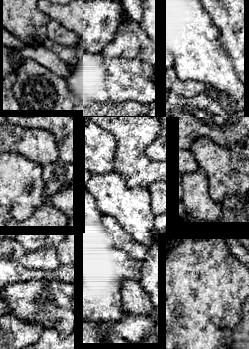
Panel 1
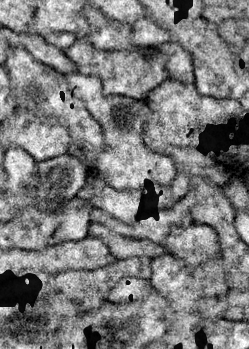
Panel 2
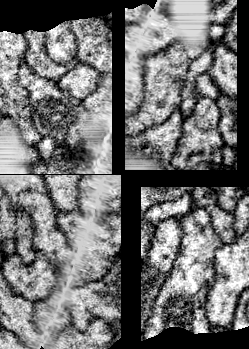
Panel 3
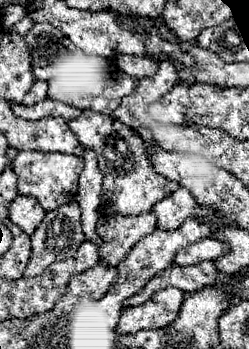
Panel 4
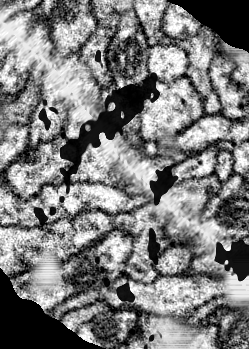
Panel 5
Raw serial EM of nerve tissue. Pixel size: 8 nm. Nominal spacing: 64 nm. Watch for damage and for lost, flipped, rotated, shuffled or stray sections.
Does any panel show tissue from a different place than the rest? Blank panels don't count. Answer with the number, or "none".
none

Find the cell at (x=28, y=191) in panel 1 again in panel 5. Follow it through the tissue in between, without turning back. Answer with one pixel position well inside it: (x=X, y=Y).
(x=165, y=63)

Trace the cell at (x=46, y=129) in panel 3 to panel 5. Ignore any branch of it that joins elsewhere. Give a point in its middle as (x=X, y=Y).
(x=126, y=55)

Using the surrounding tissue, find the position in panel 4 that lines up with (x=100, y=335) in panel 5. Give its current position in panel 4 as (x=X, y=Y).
(x=236, y=43)

